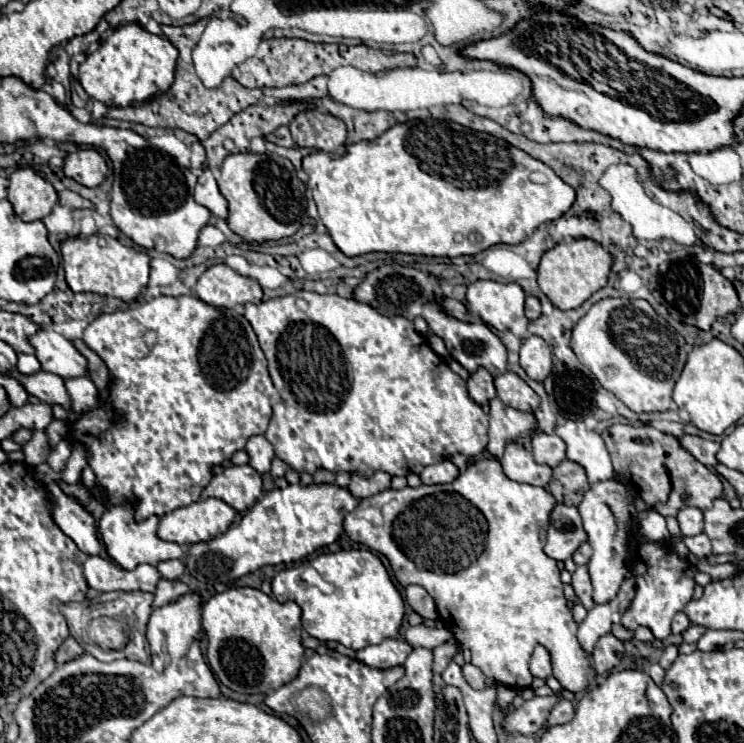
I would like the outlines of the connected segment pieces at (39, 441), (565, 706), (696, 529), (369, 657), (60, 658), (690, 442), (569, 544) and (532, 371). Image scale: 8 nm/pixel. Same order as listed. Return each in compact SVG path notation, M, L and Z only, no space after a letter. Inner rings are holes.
M35 430L35 432L33 432L33 438L31 438L31 442L29 442L29 446L23 448L25 462L27 462L29 466L43 464L45 458L49 456L49 450L51 450L51 446L49 446L49 438L47 438L47 434Z
M561 700L553 706L551 714L549 714L549 726L557 726L557 724L567 724L569 720L573 720L575 716L575 708L569 700Z
M689 506L681 508L677 520L683 536L695 536L703 532L703 512L697 508L689 508Z
M389 638L389 640L383 640L381 644L359 650L357 660L367 666L373 666L375 670L389 670L393 666L403 666L409 652L411 652L411 646L405 640Z
M69 636L69 638L59 646L59 650L57 650L57 654L55 654L55 660L57 660L57 664L63 664L63 662L69 662L69 660L81 656L83 652L85 652L83 646L77 644L75 638Z
M685 432L679 434L679 442L681 442L681 446L683 446L687 452L691 452L701 464L705 464L705 466L709 466L709 468L713 468L713 466L717 464L717 458L715 458L715 454L717 454L717 450L719 450L719 444L717 444L717 442L713 442L713 440L703 440L703 438L699 438L699 436L691 436L691 434L685 434Z
M557 504L551 514L551 524L547 530L545 554L553 560L567 560L573 552L587 540L581 524L581 516L575 506Z
M531 336L531 338L523 340L519 356L521 356L519 364L523 366L527 376L537 380L537 382L543 382L547 378L547 374L551 372L551 368L553 368L551 348L539 336Z

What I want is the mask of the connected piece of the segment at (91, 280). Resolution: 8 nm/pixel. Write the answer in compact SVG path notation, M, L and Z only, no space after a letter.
M75 236L61 244L61 256L65 266L65 278L73 292L95 292L101 296L113 296L125 302L133 302L149 282L151 258L131 246L123 246L117 238L107 236L107 246L99 246L97 236Z

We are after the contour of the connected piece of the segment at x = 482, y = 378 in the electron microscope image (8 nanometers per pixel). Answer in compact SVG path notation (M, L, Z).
M477 368L469 378L467 378L467 392L477 404L487 404L491 398L495 398L495 386L493 386L493 376L485 368Z

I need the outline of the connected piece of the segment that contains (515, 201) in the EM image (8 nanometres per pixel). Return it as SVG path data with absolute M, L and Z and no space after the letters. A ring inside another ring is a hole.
M419 120L419 122L395 124L385 134L381 134L377 140L371 140L371 142L363 140L357 144L349 144L349 148L339 156L317 150L317 152L303 158L303 170L309 176L309 188L313 192L313 200L317 204L319 218L327 226L333 242L337 244L337 248L345 256L359 256L359 254L367 254L367 252L403 252L403 254L415 254L415 256L449 256L449 258L463 256L463 254L479 254L479 252L487 250L489 246L495 246L501 242L503 244L523 242L527 236L531 236L531 232L537 226L563 216L571 208L571 204L575 202L575 190L569 184L565 184L541 160L535 160L529 154L525 154L523 150L509 146L501 138L493 138L491 134L477 134L475 130L469 130L465 126L457 126L457 122L441 122L441 120L429 120L429 122ZM533 172L541 172L543 180L533 182L531 180Z

